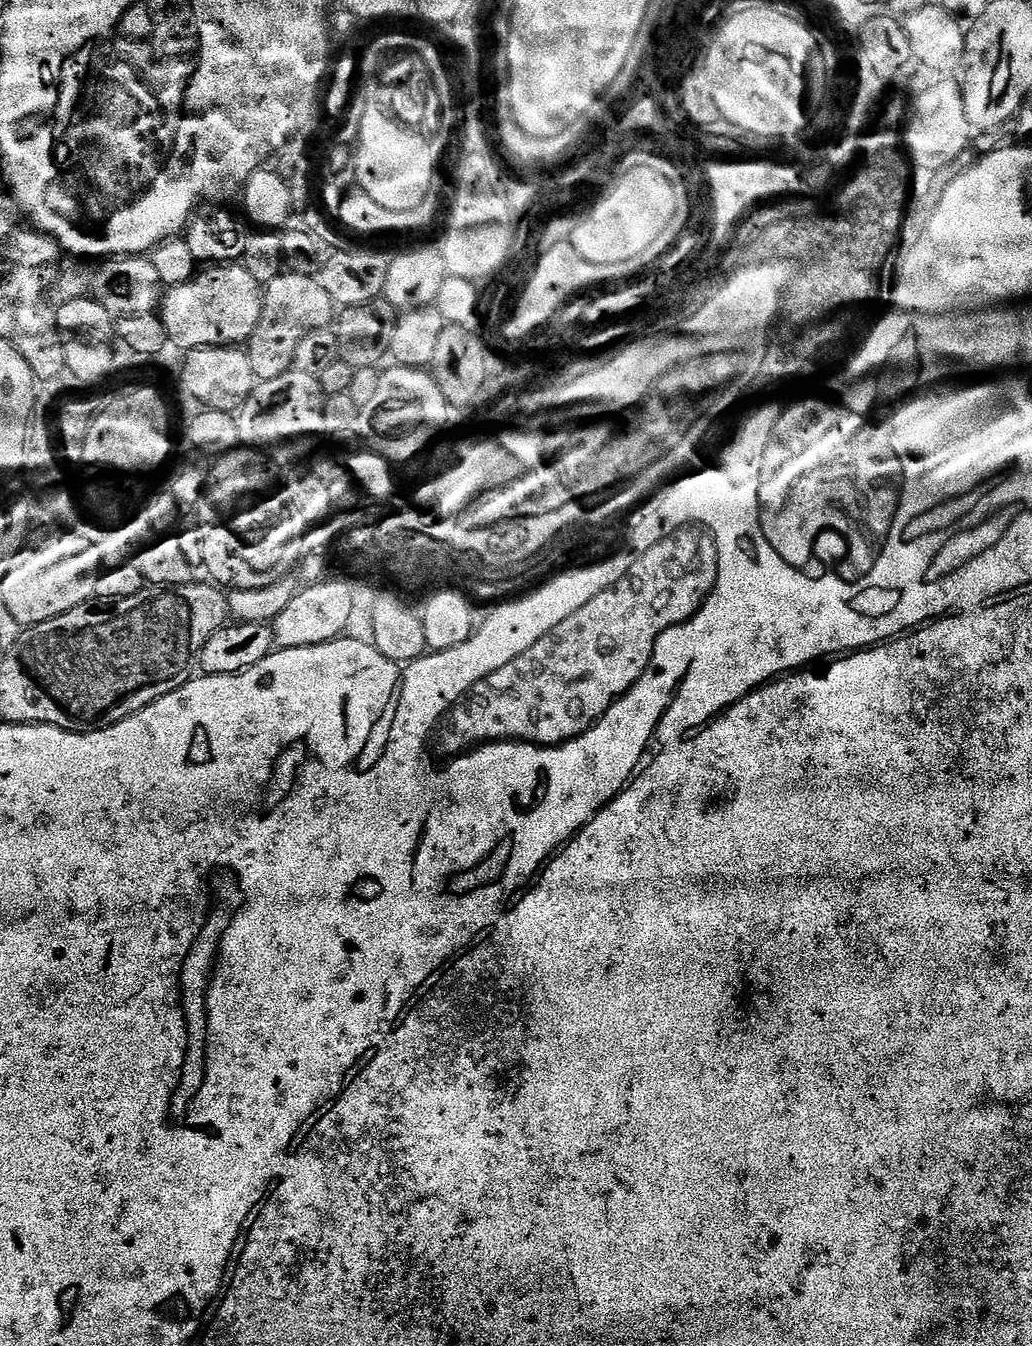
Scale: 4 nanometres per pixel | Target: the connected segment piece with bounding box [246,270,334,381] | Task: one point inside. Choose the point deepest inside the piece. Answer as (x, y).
(294, 304)

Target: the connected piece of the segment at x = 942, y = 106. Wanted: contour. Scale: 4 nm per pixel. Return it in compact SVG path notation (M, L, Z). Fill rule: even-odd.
M950 76L924 89L914 104L914 114L906 132L906 146L908 140L908 154L911 163L920 169L938 170L939 167L949 165L960 159L963 152L969 149L974 129L966 117L964 93L961 83L950 79Z

